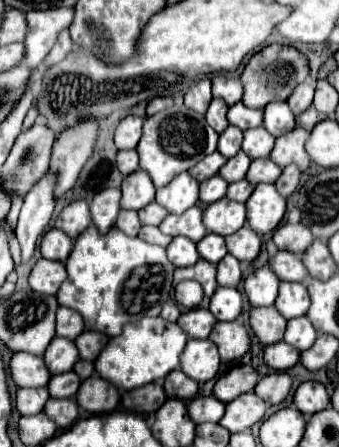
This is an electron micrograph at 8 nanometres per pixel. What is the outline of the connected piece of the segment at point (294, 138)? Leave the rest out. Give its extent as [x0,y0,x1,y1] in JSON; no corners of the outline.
[270,128,310,170]

